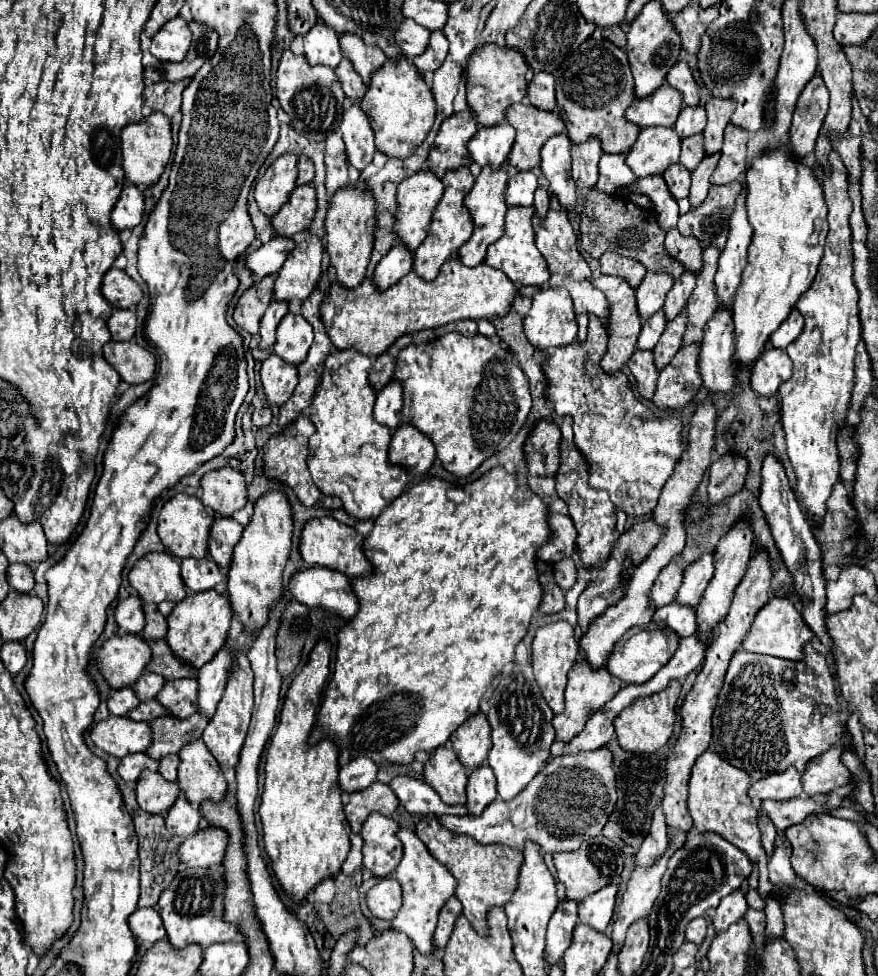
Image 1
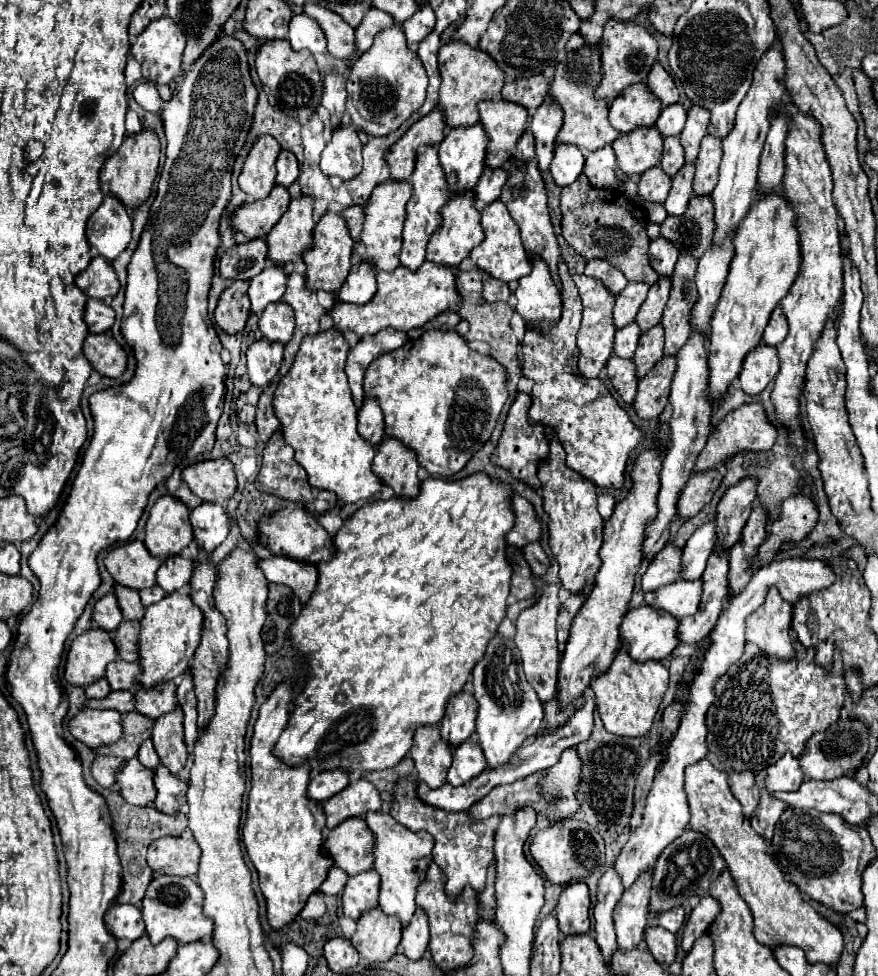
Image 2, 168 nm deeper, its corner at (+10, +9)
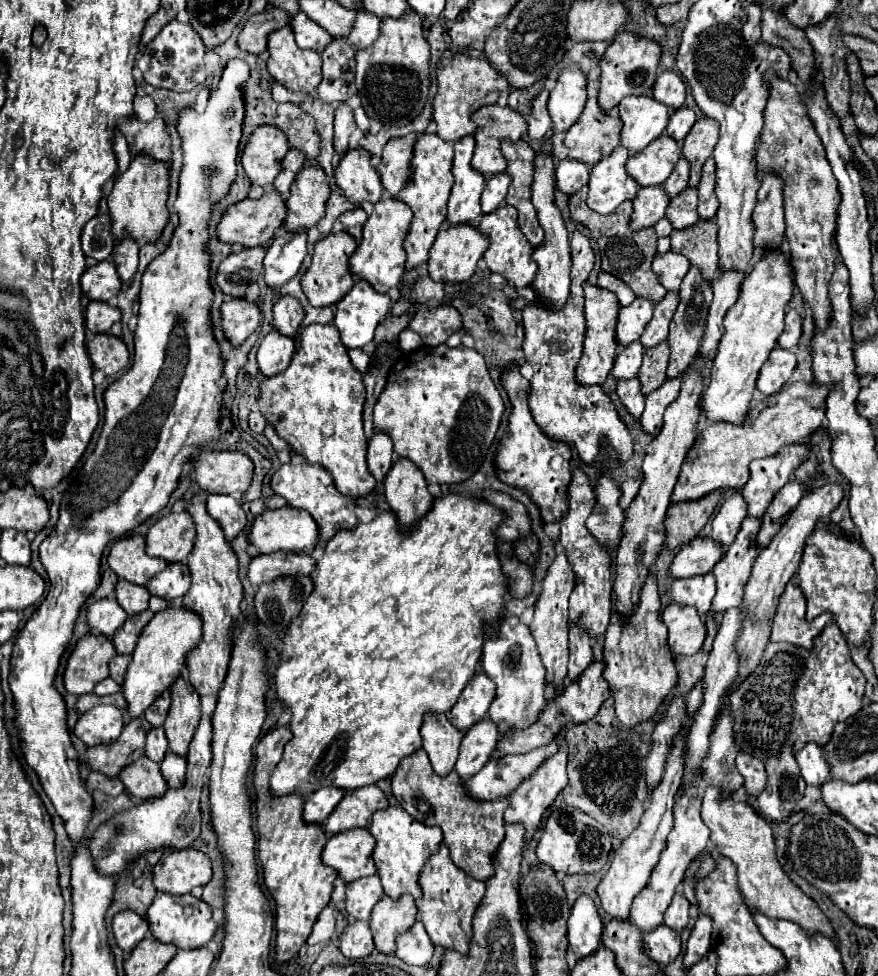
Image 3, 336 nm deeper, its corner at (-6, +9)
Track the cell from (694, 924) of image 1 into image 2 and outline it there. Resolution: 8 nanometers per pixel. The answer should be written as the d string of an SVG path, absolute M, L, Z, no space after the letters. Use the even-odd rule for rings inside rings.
M672 908L672 910L668 910L666 914L662 914L660 916L660 926L664 926L666 930L670 930L670 932L678 932L678 930L682 930L684 928L684 924L686 924L686 916L684 916L684 908Z

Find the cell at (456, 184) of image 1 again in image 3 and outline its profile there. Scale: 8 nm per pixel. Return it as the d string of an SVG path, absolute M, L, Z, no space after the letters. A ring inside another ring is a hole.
M420 134L414 142L414 156L410 164L410 178L404 184L404 188L394 196L394 200L400 200L408 204L414 212L414 218L410 222L408 234L404 238L404 250L406 250L406 264L408 266L424 266L428 262L428 250L440 230L440 224L446 218L446 202L454 184L452 176L452 156L454 146L440 140L434 134Z

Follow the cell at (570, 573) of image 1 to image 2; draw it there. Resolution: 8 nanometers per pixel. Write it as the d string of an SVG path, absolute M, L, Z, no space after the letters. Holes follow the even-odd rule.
M540 542L526 544L526 546L522 548L522 552L524 552L524 556L526 556L526 560L528 560L528 564L530 564L530 568L532 568L532 574L534 574L534 576L544 576L544 574L548 572L550 560L548 560L546 552L542 550Z

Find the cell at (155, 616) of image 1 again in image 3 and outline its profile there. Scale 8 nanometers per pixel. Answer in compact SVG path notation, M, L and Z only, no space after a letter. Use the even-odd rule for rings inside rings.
M118 580L116 582L116 602L132 616L132 614L140 614L142 610L148 608L148 600L150 594L144 586L132 584L128 580Z

